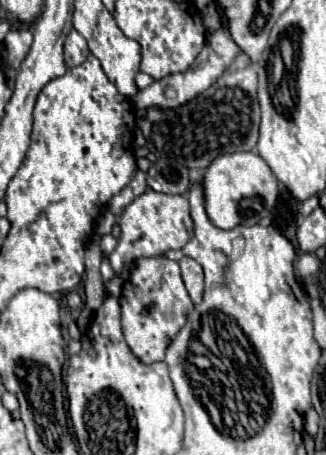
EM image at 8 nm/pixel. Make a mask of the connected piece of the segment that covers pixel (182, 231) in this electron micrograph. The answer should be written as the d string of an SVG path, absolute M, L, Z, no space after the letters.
M145 190L141 196L137 196L119 216L121 236L119 246L115 252L109 254L109 263L115 271L115 278L109 284L109 294L119 296L119 281L121 271L132 263L135 258L149 258L149 256L161 256L167 250L179 250L187 244L193 234L193 220L191 220L189 202L187 196L173 196L173 194L161 194L155 190Z

